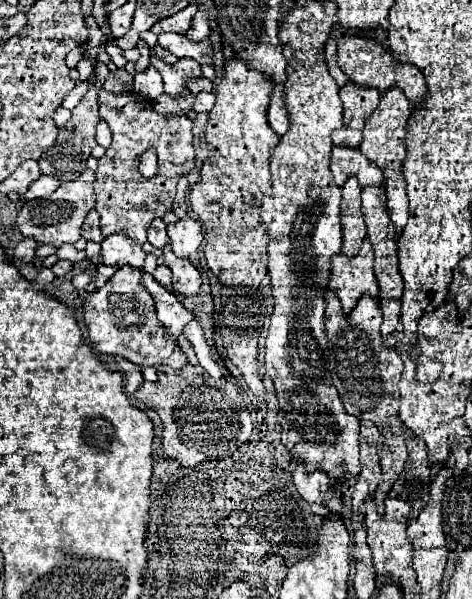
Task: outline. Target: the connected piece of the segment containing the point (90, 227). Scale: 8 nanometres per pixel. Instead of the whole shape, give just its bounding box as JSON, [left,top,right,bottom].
[82,209,102,243]

